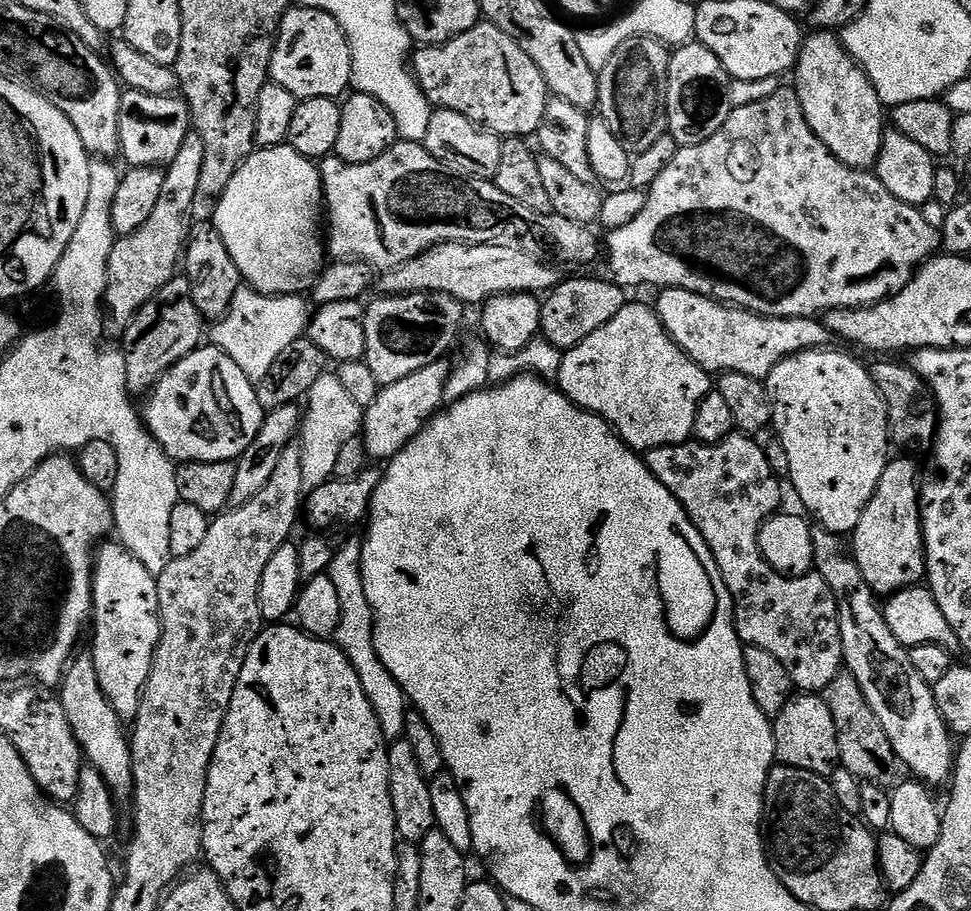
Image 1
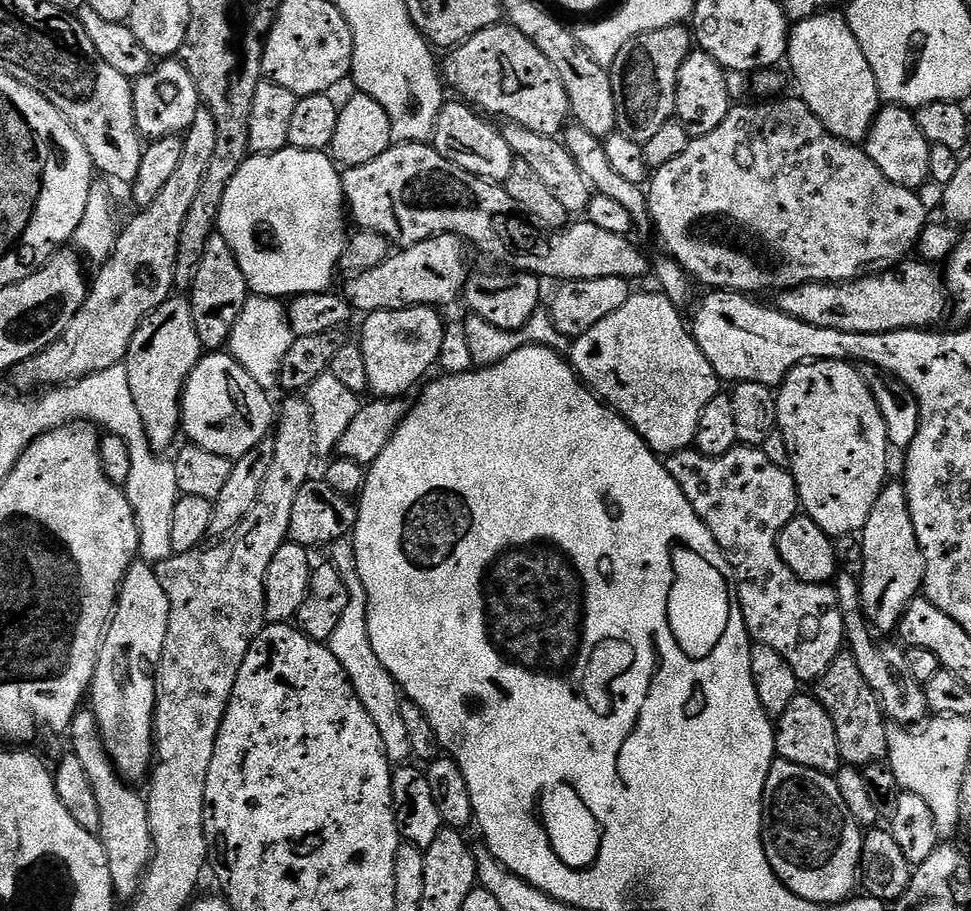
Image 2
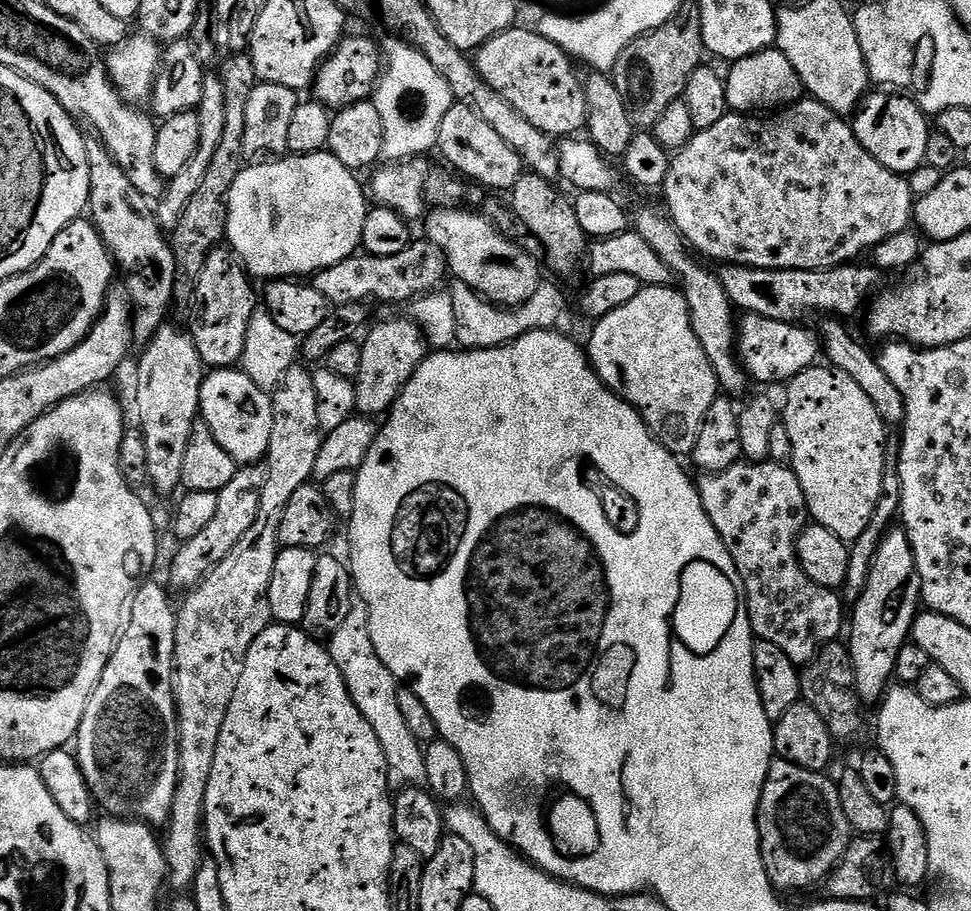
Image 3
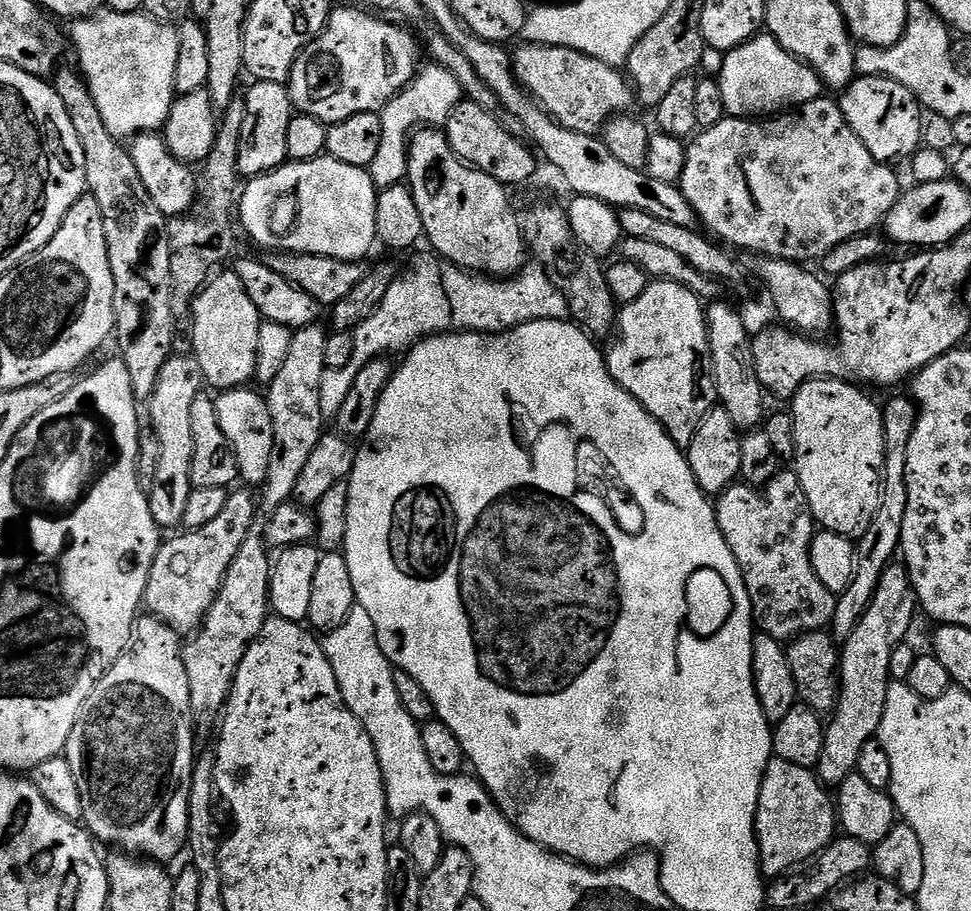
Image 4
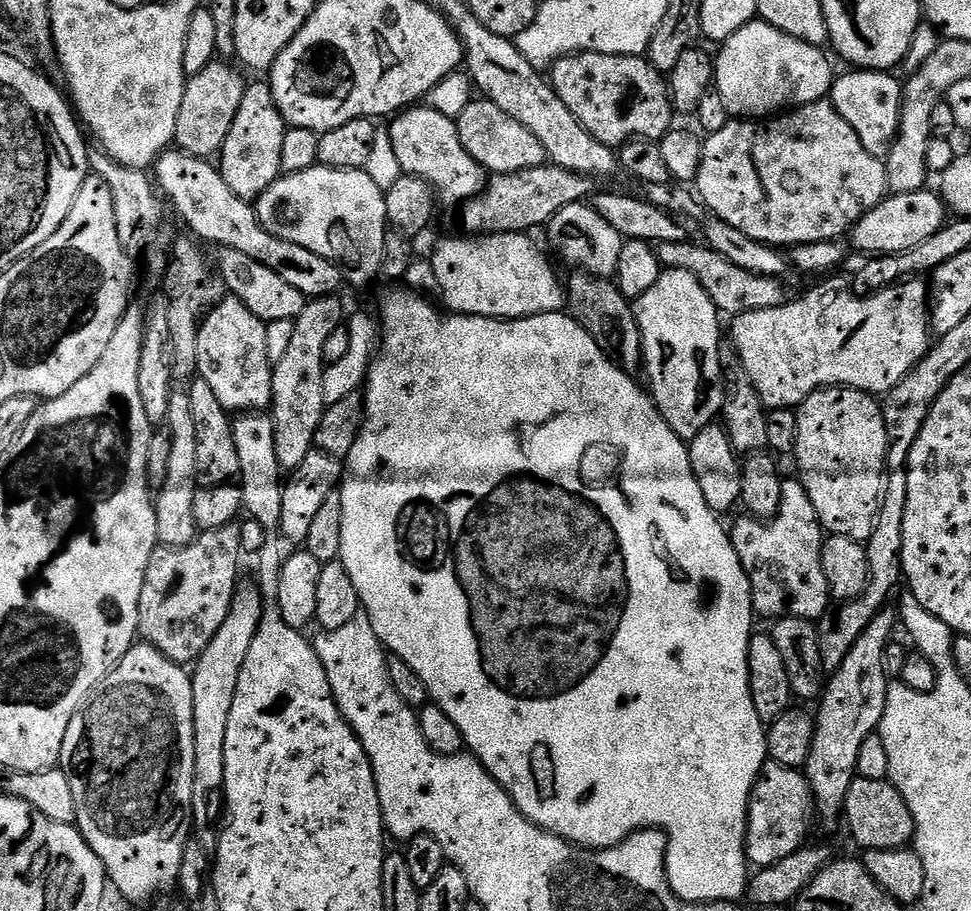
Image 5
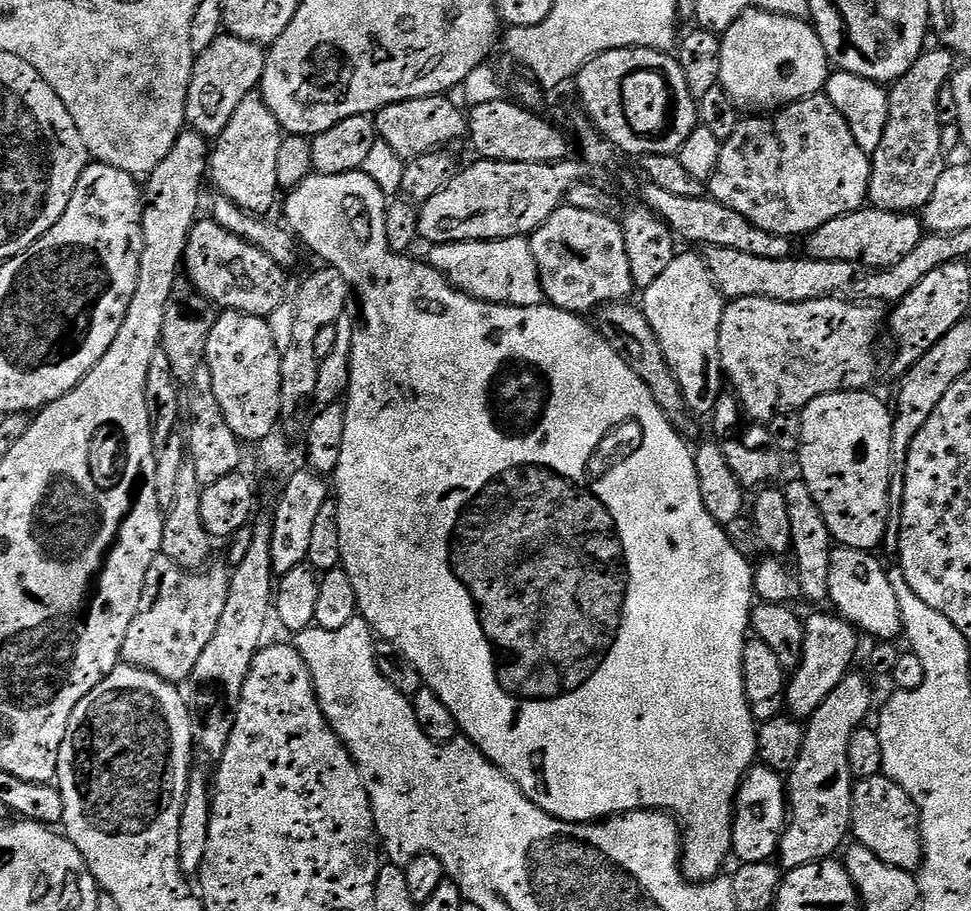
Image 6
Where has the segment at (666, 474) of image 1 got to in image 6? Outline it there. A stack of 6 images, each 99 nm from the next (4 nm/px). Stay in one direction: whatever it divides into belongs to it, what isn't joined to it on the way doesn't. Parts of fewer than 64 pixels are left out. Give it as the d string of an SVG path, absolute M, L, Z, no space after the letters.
M793 478L789 484L783 485L784 497L790 506L790 530L792 531L791 559L796 559L796 580L784 576L781 580L760 580L754 584L754 592L761 601L770 604L788 604L796 602L801 596L804 600L828 600L828 583L830 582L830 554L834 541L826 522L822 518L822 510L818 510L818 502L814 502L814 494L810 494L810 486L799 478Z

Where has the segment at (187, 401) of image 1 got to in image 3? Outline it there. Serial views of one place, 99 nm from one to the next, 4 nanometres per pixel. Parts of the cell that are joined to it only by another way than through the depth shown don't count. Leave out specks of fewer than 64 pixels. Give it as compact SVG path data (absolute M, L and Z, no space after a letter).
M217 368L204 378L200 395L200 416L203 423L218 438L222 450L234 458L237 465L261 463L268 455L270 430L274 426L272 397L250 379L243 370Z

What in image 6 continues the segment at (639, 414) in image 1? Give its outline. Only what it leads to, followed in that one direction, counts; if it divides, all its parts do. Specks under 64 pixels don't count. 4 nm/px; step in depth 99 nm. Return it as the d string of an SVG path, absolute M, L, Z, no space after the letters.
M684 251L670 262L670 267L659 276L658 282L643 289L642 307L650 326L654 326L654 334L658 334L662 354L666 354L666 362L678 380L686 406L697 417L703 418L712 413L722 395L718 334L726 301L703 255L696 253L695 256L692 253L695 251Z

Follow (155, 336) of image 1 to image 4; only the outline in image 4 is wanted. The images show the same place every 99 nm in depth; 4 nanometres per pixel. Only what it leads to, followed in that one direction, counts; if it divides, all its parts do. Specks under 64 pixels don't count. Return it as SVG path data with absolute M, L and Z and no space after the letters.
M174 354L162 366L162 374L158 374L158 386L154 386L152 399L147 401L146 416L150 426L160 443L158 470L154 474L154 486L150 486L148 505L150 514L154 514L154 522L161 530L179 529L186 518L186 501L192 493L190 478L190 462L194 462L194 434L190 409L194 398L205 387L204 375L198 362L191 355Z

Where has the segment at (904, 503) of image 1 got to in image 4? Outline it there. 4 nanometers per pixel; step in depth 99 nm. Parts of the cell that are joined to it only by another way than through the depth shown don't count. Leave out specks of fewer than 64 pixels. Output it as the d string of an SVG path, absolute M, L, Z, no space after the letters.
M893 562L888 565L882 574L882 582L866 610L866 614L860 618L854 634L843 641L840 654L840 697L836 703L835 712L831 713L824 729L824 745L822 746L822 758L818 765L818 775L825 785L838 786L848 776L856 771L858 754L862 754L862 746L873 739L880 731L882 714L886 710L886 694L890 690L890 654L900 644L905 643L908 631L912 628L912 619L918 616L918 601L916 591L910 582L910 574L903 563Z

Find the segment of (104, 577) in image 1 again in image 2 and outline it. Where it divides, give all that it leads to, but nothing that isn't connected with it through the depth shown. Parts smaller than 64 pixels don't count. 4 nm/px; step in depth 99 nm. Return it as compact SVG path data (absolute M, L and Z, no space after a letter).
M147 562L132 564L120 584L116 611L113 612L108 630L104 634L104 645L100 648L100 657L96 663L96 673L90 689L90 711L96 716L104 749L112 759L117 774L126 782L137 782L136 780L140 779L143 781L152 771L156 755L156 667L162 658L169 622L170 601L166 599L166 590L162 590L162 582L158 582L155 567Z

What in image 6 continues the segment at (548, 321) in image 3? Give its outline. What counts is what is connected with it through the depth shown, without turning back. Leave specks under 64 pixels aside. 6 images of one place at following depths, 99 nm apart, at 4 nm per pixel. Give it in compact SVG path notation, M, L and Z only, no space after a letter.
M525 237L433 244L430 251L432 268L441 272L453 286L468 296L510 306L538 306L545 303L538 262L534 262L534 250Z

